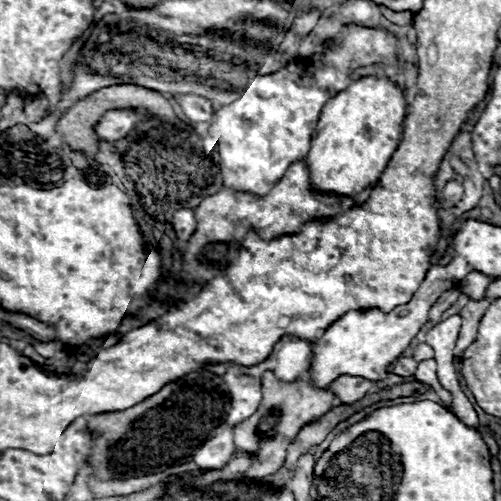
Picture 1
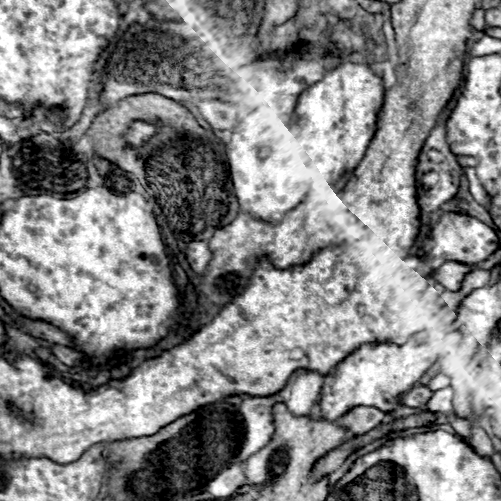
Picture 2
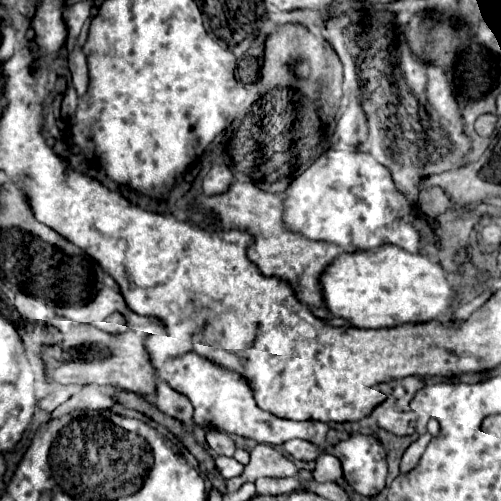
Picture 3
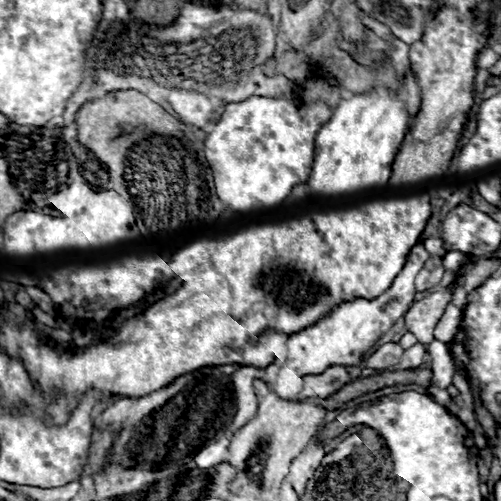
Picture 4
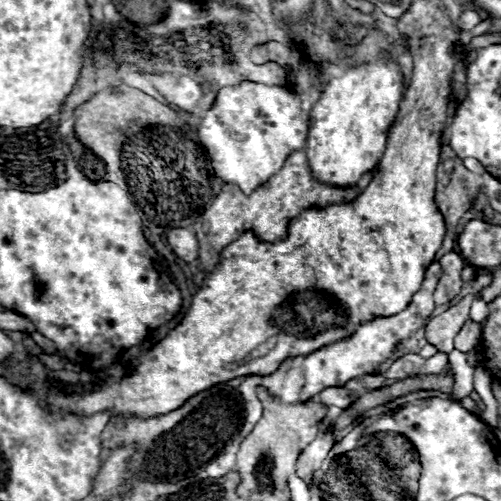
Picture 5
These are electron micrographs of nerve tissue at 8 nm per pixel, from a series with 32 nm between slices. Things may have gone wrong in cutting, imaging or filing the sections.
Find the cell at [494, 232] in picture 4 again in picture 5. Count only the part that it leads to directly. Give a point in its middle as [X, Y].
[485, 246]

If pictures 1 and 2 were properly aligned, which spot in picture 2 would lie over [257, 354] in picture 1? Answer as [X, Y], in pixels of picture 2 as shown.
[270, 384]

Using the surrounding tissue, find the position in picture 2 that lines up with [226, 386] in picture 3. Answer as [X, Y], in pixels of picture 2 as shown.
[369, 365]

